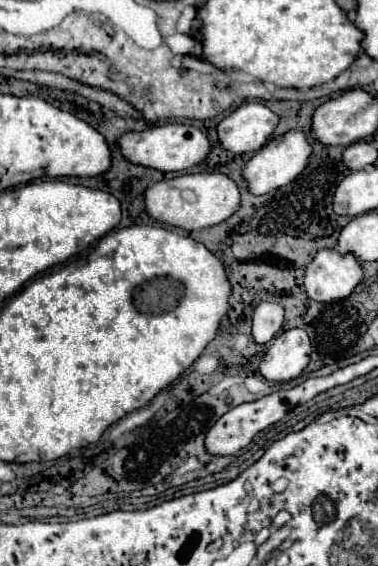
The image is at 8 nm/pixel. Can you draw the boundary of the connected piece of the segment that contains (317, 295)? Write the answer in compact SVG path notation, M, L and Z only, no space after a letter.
M322 249L306 267L304 287L314 301L346 299L362 279L360 261L354 255L340 255L334 249Z

